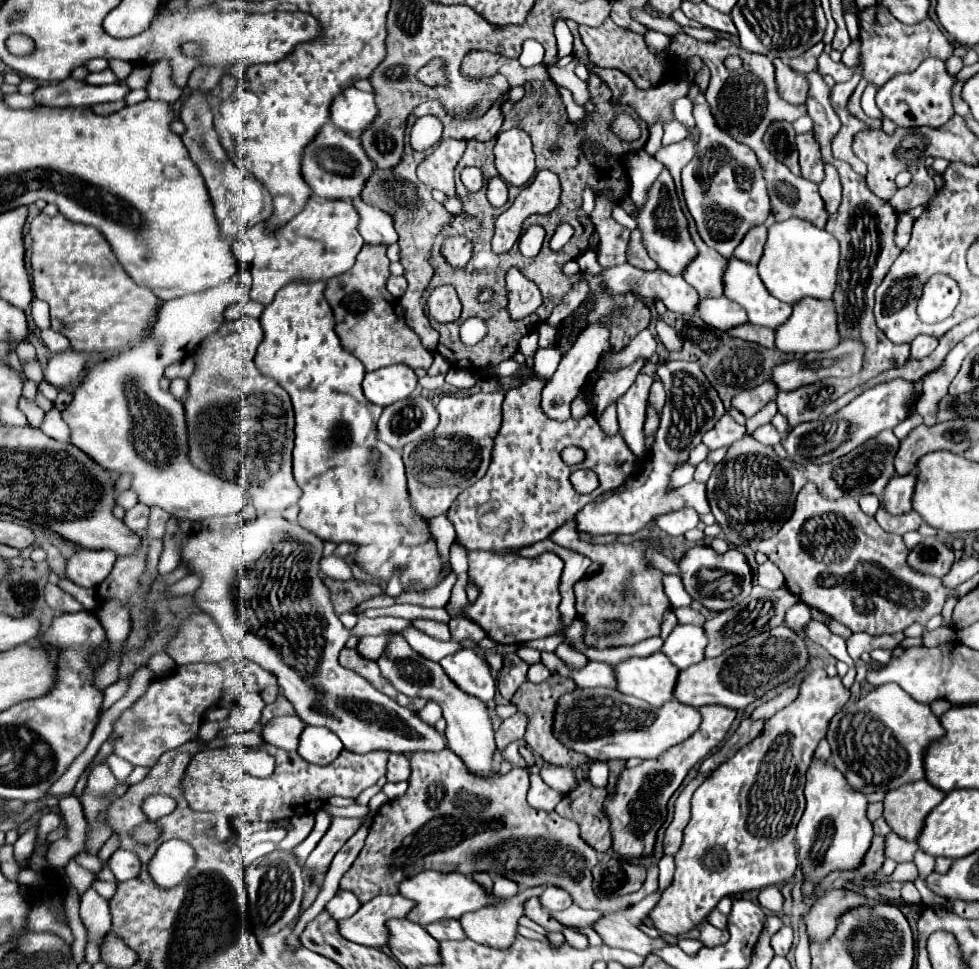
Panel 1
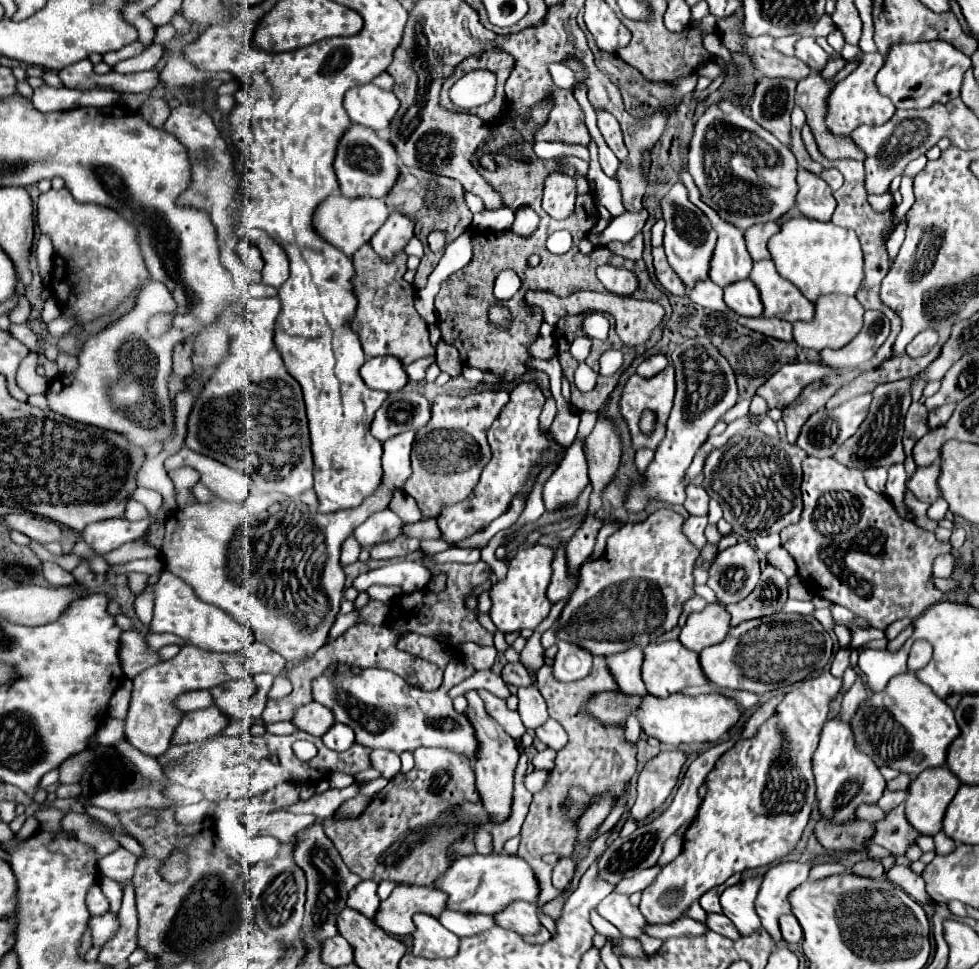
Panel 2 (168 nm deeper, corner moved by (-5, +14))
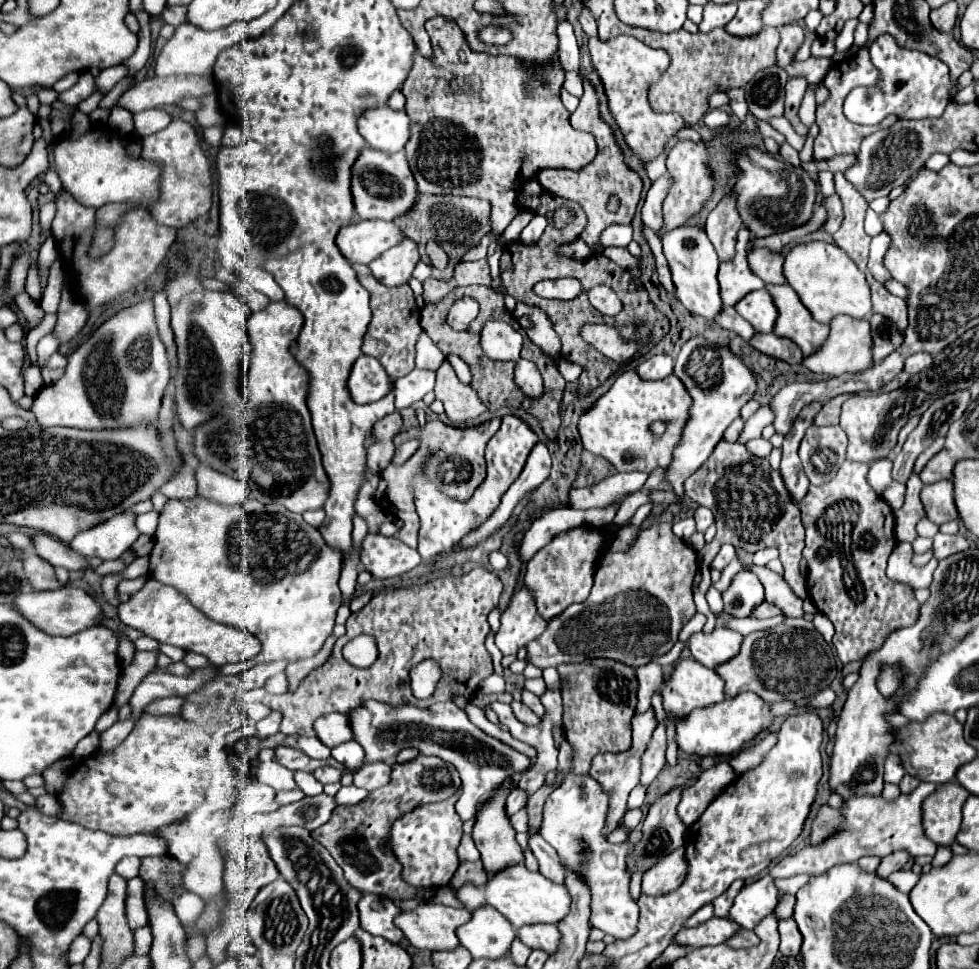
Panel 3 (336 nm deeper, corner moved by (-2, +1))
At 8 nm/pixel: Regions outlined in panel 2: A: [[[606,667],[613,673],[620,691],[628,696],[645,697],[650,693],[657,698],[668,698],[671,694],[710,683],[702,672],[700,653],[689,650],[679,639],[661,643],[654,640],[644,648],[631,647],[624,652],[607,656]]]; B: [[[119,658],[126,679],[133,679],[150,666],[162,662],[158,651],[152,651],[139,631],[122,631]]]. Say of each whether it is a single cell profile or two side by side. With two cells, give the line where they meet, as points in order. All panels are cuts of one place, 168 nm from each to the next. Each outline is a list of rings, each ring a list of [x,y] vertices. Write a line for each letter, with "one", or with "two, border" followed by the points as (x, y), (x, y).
A: two, border (643, 648), (641, 678), (648, 692)
B: one

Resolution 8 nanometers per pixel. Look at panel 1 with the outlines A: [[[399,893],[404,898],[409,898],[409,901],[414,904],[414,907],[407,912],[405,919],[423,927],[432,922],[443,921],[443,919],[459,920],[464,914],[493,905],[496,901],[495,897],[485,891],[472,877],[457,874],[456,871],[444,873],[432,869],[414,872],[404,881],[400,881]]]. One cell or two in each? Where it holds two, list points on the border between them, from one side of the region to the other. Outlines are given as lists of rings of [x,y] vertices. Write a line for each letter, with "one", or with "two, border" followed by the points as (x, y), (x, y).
A: one

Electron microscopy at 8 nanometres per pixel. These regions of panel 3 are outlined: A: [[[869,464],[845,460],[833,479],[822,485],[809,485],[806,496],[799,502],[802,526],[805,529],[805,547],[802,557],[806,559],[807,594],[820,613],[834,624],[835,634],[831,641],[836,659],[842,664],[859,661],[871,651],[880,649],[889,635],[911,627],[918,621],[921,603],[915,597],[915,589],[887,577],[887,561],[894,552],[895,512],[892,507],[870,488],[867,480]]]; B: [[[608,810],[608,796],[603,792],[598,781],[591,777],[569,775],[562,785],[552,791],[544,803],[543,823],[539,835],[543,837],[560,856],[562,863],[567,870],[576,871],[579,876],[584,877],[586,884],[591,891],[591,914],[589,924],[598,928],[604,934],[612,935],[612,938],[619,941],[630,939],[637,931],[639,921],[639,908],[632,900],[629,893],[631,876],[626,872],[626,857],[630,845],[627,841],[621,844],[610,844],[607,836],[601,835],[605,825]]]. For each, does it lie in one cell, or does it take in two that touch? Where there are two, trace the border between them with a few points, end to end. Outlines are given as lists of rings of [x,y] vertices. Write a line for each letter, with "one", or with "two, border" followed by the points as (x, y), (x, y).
A: one
B: one

